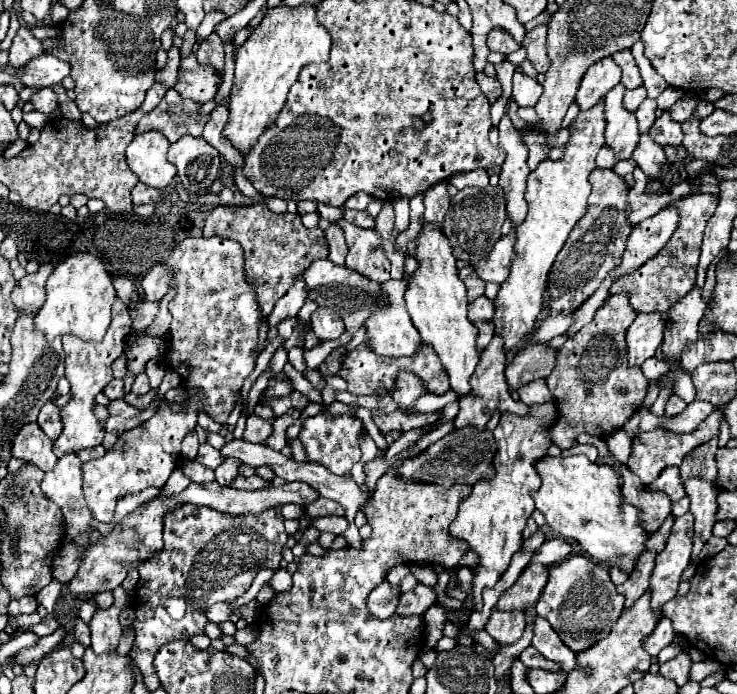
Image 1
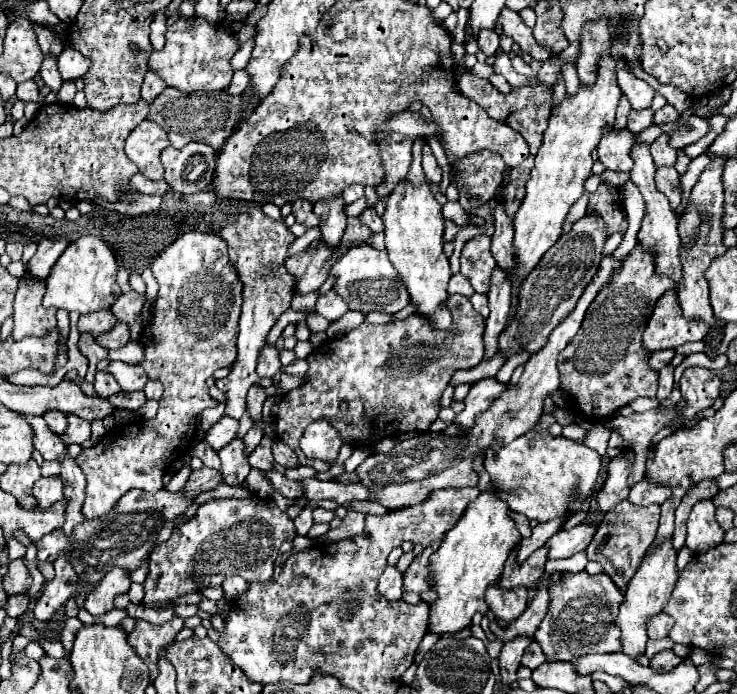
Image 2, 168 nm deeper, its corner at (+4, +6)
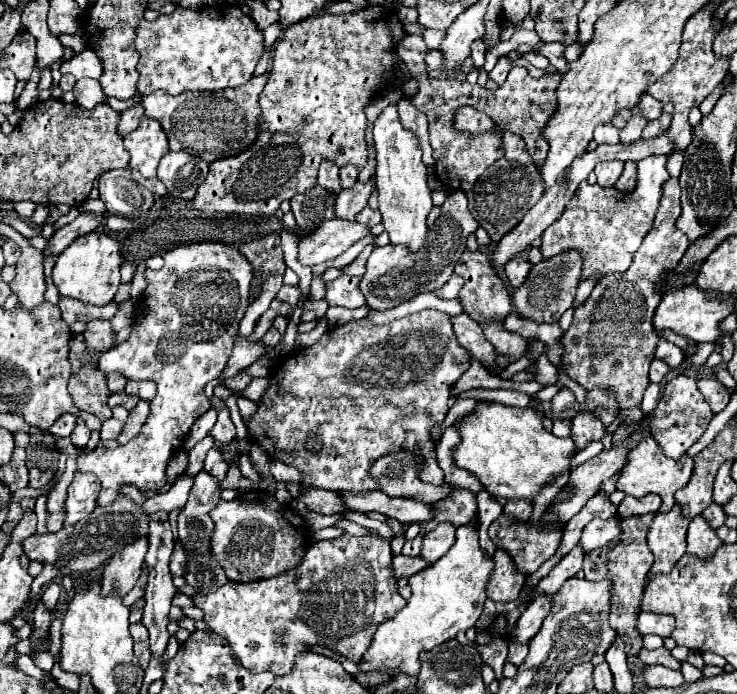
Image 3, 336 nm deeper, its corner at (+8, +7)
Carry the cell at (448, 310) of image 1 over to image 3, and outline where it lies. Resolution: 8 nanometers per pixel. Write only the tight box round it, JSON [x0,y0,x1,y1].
[372,105,432,251]

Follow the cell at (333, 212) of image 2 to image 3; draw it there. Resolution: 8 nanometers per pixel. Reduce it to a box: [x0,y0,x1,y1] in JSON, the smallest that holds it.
[318,159,340,193]

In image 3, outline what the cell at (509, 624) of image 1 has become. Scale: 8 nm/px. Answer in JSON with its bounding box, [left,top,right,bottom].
[488,549,526,603]

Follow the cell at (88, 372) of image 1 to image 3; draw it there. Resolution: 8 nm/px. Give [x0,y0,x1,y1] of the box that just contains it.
[70,419,90,449]

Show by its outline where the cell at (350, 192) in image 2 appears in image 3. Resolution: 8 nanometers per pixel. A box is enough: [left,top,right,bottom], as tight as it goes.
[340,165,360,189]

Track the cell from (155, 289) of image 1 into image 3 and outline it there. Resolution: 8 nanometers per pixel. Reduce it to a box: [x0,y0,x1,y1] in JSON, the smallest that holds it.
[58,297,118,323]

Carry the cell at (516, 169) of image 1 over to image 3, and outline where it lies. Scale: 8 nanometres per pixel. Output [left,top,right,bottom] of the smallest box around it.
[504,257,532,289]

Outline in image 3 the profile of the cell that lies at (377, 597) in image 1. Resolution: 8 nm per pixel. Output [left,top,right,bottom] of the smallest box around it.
[392,555,430,577]

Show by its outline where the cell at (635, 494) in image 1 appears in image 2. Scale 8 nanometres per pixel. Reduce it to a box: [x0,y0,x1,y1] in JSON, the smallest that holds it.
[586,500,660,588]

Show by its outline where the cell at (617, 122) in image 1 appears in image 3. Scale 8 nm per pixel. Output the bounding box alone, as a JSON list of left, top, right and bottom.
[594,161,624,187]

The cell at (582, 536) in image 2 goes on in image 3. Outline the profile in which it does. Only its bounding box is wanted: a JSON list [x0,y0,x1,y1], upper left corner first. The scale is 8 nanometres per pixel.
[580,517,620,551]

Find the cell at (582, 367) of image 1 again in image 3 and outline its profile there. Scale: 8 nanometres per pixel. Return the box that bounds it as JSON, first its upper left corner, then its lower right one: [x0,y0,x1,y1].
[562,179,690,409]

